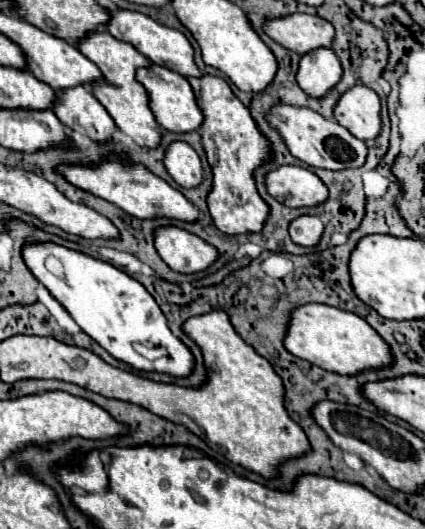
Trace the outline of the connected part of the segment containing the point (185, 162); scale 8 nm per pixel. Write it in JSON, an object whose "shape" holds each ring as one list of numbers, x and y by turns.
{"shape":[[174,142,166,150,164,166,168,174,176,180,182,188,196,188,204,180,204,168,202,160,196,154,196,150,186,142]]}

